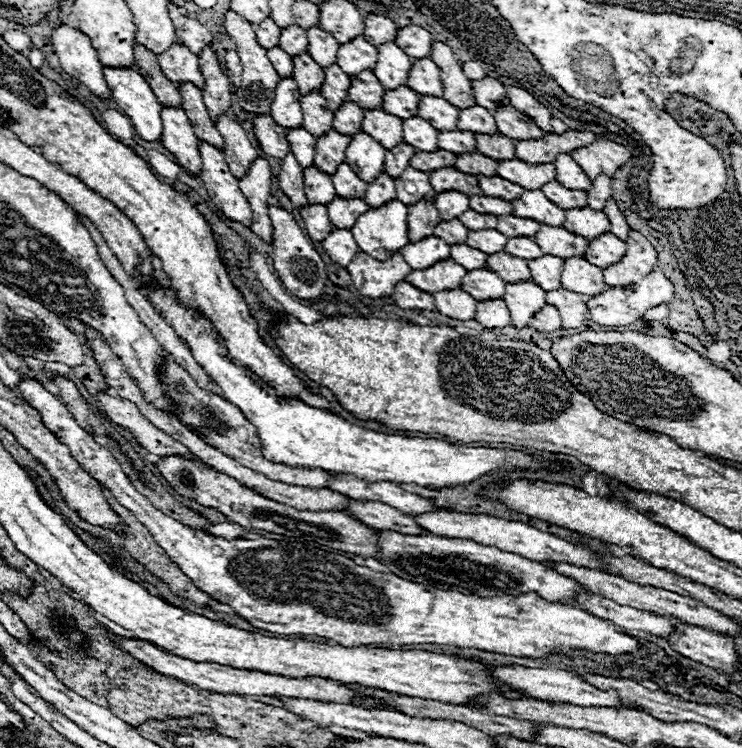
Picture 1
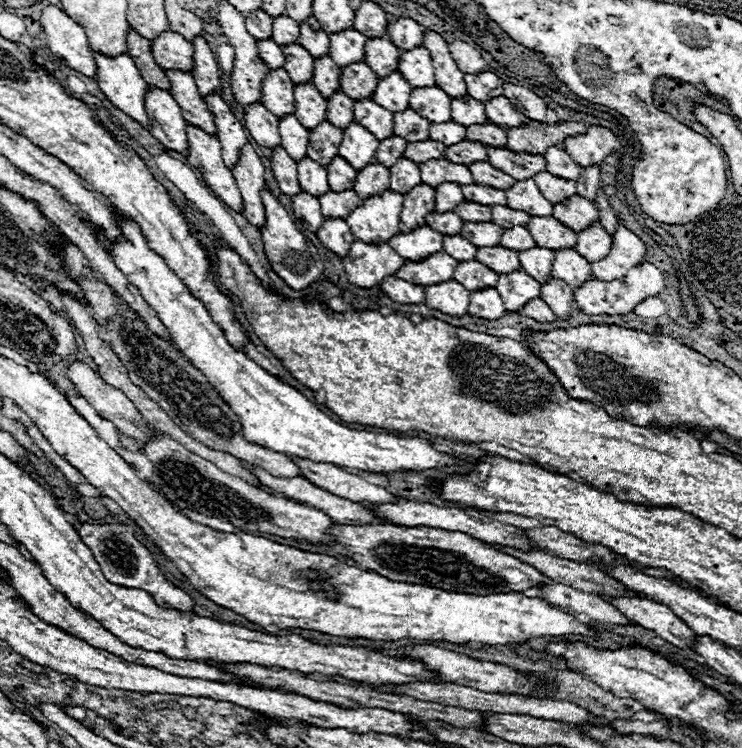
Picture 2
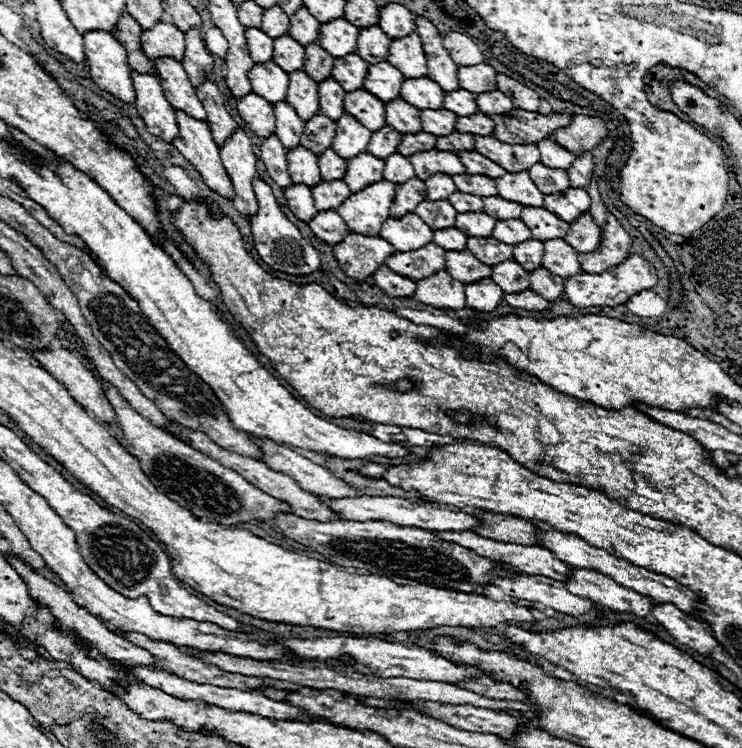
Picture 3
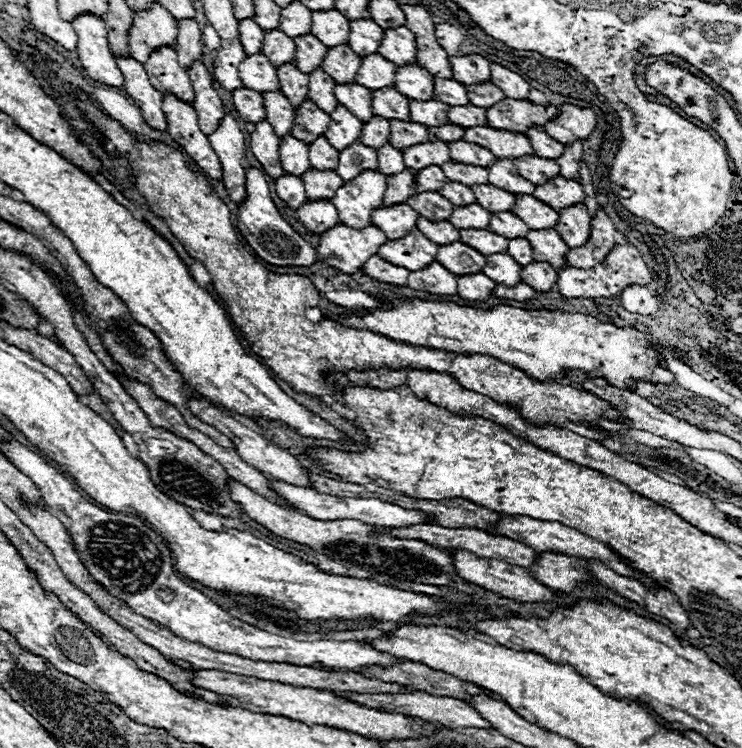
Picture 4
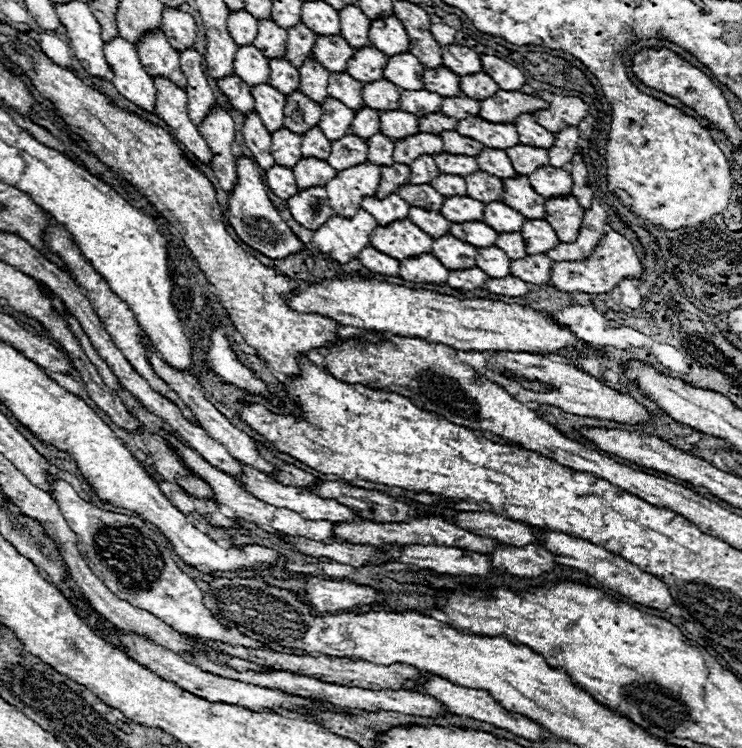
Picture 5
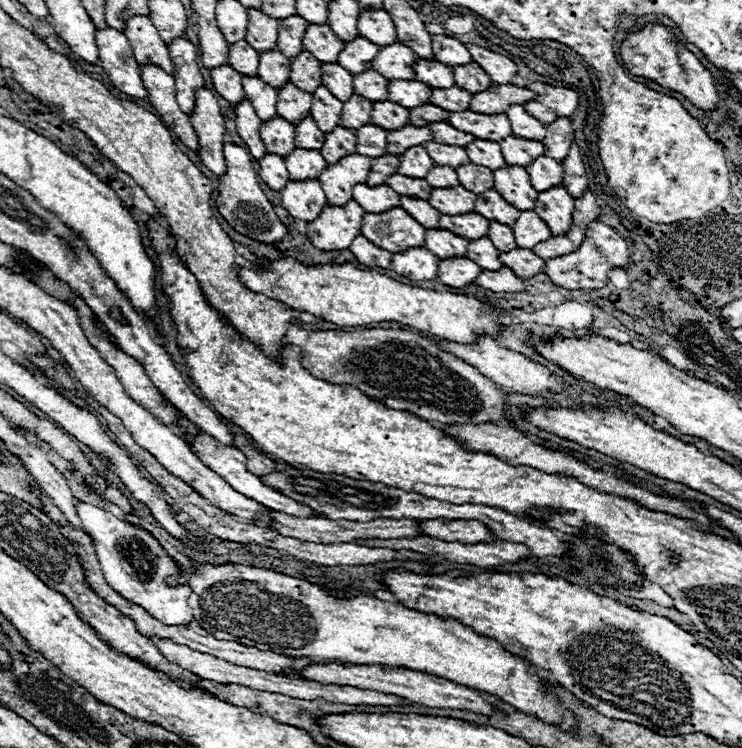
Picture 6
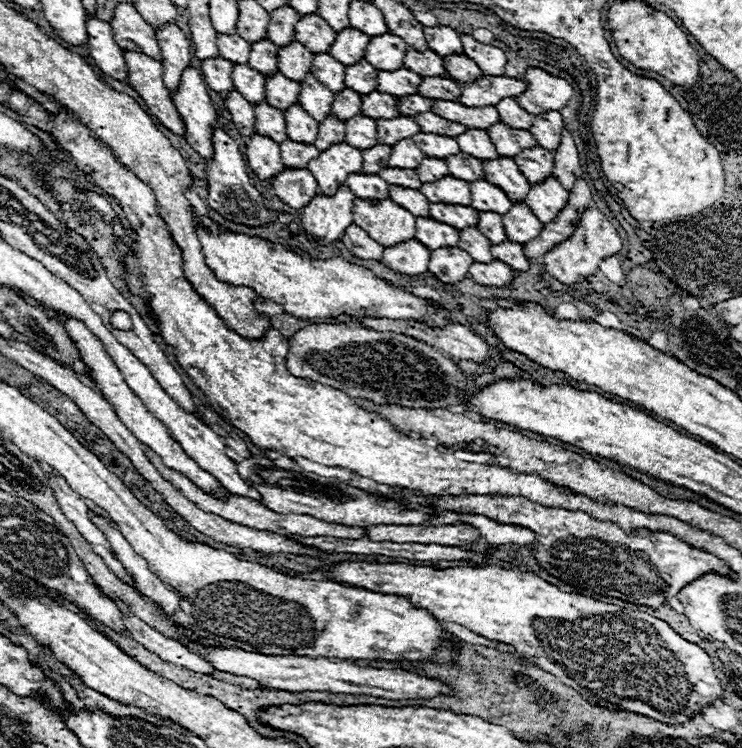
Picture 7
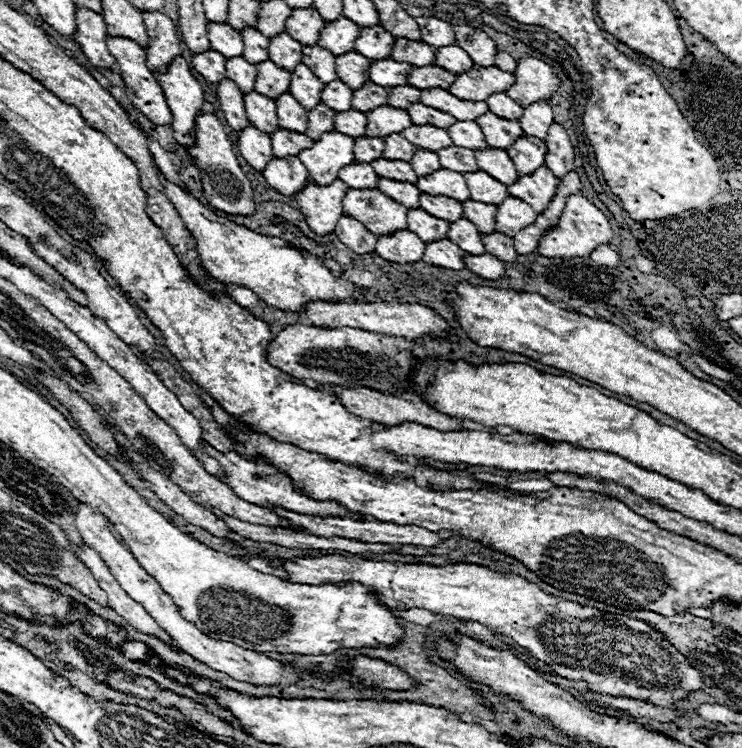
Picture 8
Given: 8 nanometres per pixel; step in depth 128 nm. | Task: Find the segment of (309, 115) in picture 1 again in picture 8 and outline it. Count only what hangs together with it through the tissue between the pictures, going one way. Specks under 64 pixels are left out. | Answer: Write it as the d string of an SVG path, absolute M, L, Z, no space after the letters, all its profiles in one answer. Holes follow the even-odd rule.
M244 28L240 34L244 38L244 52L242 52L242 56L248 62L258 64L260 60L268 58L268 38L266 36L262 36L254 28Z

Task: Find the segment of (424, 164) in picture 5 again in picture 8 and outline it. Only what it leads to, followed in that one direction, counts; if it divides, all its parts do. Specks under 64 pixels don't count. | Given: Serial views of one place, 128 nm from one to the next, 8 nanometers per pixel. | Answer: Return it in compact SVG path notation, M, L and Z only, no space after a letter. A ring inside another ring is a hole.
M390 134L384 138L384 156L388 160L404 160L408 162L412 158L412 152L416 148L402 136L402 134Z

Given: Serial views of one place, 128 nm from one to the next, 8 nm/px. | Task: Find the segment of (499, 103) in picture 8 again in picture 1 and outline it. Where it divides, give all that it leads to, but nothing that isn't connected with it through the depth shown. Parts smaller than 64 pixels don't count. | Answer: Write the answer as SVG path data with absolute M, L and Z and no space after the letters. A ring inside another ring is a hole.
M560 154L554 162L554 168L556 168L556 180L560 184L564 184L566 188L578 188L578 190L588 190L590 188L590 178L572 160L570 154Z

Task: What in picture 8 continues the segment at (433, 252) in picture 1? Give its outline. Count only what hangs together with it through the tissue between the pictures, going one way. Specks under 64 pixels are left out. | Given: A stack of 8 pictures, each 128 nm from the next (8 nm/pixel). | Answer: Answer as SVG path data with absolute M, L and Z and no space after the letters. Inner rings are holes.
M348 164L340 168L338 178L348 186L348 188L376 188L378 176L370 164Z

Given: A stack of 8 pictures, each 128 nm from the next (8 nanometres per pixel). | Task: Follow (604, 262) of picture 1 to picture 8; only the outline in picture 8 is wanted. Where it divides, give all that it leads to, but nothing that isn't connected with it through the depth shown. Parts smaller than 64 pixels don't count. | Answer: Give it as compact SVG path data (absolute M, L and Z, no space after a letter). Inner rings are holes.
M542 166L528 176L518 176L518 180L506 188L508 188L510 196L516 196L516 198L532 204L532 208L536 208L536 212L542 212L548 206L548 202L552 200L556 186L558 186L558 178L546 166Z

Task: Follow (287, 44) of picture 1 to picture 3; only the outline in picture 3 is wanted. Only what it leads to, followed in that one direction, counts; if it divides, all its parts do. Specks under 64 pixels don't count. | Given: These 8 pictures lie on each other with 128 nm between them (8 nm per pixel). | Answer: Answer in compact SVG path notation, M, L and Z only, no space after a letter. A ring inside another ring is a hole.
M272 6L272 8L264 8L264 16L262 16L262 30L276 38L276 36L286 36L288 32L288 14L280 8L280 6Z

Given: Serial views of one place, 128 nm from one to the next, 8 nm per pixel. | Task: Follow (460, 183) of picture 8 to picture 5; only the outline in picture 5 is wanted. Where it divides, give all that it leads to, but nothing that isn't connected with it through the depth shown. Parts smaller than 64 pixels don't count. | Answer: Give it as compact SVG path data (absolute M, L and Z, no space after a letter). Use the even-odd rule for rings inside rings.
M446 196L440 212L450 222L482 220L484 204L478 202L478 200L472 200L470 196Z

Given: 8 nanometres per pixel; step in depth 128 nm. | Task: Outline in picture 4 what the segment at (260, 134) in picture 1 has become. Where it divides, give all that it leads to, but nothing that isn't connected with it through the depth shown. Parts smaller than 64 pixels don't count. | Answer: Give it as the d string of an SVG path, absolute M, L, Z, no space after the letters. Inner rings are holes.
M248 88L234 90L232 92L232 102L234 102L234 108L240 114L240 118L246 120L246 122L256 124L256 122L266 118L262 96L258 92L254 92L254 90L248 90Z

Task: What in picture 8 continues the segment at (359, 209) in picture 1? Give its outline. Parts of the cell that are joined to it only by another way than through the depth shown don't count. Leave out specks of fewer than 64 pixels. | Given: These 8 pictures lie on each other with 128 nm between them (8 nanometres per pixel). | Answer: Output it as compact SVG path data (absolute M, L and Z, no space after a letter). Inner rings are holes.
M278 128L270 134L270 140L272 140L272 152L274 156L298 156L300 150L308 148L314 144L312 138L308 138L306 134L300 134L300 132L292 132L292 130L284 130L284 128Z

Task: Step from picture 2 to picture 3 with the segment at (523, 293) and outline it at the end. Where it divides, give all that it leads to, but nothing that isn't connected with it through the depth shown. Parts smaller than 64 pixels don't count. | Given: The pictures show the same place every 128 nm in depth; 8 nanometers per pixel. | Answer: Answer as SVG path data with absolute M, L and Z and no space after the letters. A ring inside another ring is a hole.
M504 260L496 266L492 266L492 276L490 276L502 292L522 292L524 288L528 290L528 272L520 268L514 260Z

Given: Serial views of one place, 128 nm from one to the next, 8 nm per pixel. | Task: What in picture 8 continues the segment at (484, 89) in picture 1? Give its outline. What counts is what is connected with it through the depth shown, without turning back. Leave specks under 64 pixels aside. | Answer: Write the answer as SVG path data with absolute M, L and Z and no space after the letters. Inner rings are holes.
M420 16L420 18L416 18L416 22L420 24L420 34L422 34L422 40L426 44L430 44L434 48L456 44L454 30L448 22L434 18L434 16Z

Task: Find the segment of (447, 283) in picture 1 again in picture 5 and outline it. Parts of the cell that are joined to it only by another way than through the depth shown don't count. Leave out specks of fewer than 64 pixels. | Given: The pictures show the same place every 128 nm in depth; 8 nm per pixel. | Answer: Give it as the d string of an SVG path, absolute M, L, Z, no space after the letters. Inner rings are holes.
M408 218L396 220L388 226L378 224L378 228L374 228L370 234L370 244L396 260L426 254L432 250L432 238Z

